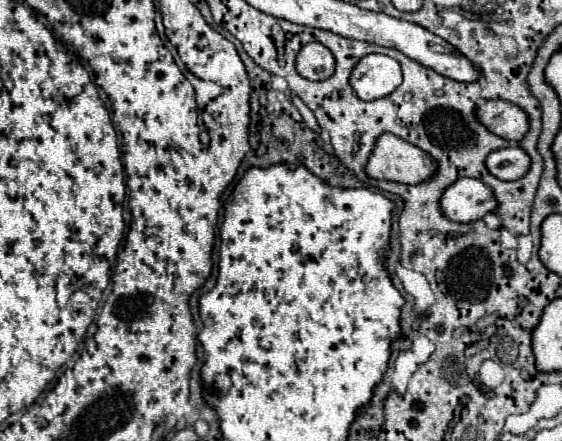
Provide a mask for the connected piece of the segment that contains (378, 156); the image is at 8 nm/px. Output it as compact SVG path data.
M383 132L377 142L375 142L375 148L367 160L367 166L365 166L365 172L369 178L375 178L375 180L391 180L391 182L401 182L401 184L419 184L423 180L427 180L433 172L435 172L435 164L433 168L429 164L425 164L425 152L389 132Z

